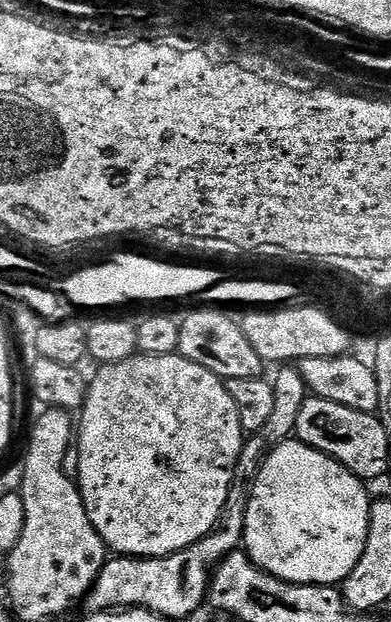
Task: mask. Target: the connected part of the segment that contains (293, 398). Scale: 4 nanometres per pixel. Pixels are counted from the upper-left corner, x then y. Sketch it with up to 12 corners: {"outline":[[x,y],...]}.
{"outline":[[279,368],[274,410],[256,435],[245,438],[219,530],[244,526],[247,482],[265,455],[293,438],[298,413],[309,399],[302,373]]}

